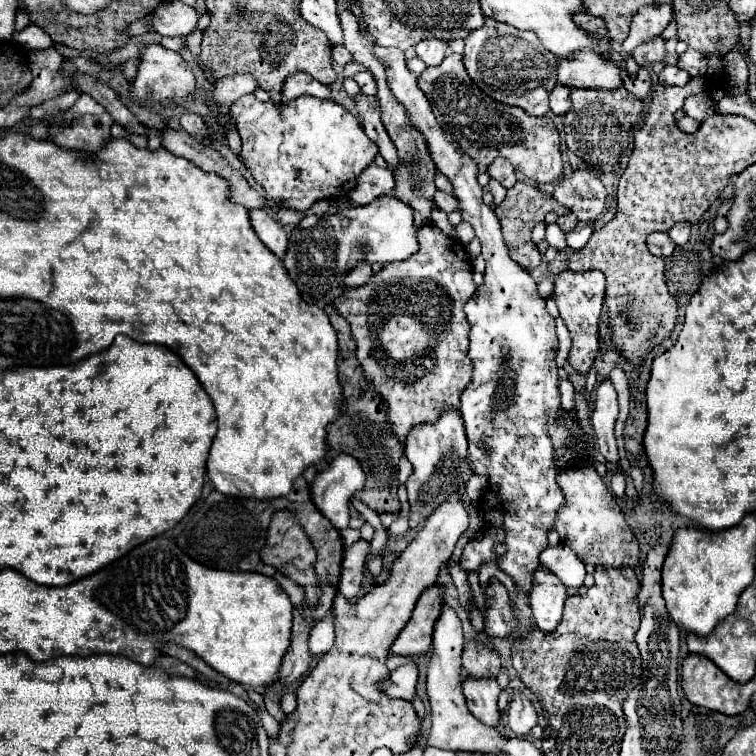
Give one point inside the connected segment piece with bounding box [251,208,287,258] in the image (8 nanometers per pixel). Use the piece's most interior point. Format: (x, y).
(270, 232)

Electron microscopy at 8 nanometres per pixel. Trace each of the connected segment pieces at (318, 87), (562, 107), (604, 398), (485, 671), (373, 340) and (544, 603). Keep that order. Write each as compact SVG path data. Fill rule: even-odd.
M291 74L285 78L283 84L283 100L295 100L299 96L317 96L317 98L331 98L331 88L317 82L309 74Z
M557 84L557 86L551 90L551 94L549 94L549 102L551 102L551 104L549 104L549 106L551 106L553 114L563 116L565 112L571 110L571 98L569 98L569 94L571 94L571 88L561 86L561 84Z
M605 378L597 388L595 410L591 414L591 424L597 438L599 452L607 458L607 462L617 464L617 440L615 440L615 420L619 416L617 390L609 378Z
M471 642L463 650L463 668L473 678L497 678L501 660L493 646Z
M433 224L419 228L417 236L417 254L401 262L385 264L365 286L345 288L343 296L337 298L335 304L339 314L351 324L351 332L357 342L357 360L365 376L385 400L387 422L401 446L405 446L407 434L413 426L435 422L445 410L459 410L459 396L473 376L473 362L467 356L469 322L463 312L465 302L477 290L471 278L473 266L469 254L459 240L451 240Z
M541 566L535 572L535 582L537 584L531 590L533 594L529 594L529 606L533 610L533 616L535 616L537 626L545 634L549 634L561 622L563 604L567 600L567 588L545 566Z

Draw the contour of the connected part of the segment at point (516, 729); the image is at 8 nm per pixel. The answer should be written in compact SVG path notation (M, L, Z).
M515 694L507 710L507 726L515 736L527 736L537 726L537 712L529 694Z

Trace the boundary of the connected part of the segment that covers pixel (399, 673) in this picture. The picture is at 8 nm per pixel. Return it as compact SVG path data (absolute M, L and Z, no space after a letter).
M405 664L405 666L399 666L397 670L391 672L391 678L387 680L385 684L385 692L391 696L391 698L403 698L403 700L413 700L417 690L417 676L419 676L419 670L417 670L417 664Z

